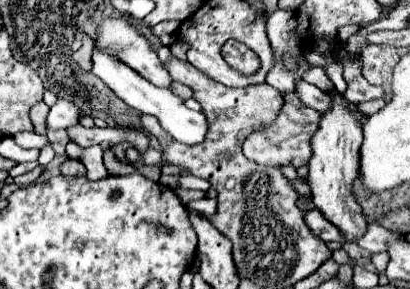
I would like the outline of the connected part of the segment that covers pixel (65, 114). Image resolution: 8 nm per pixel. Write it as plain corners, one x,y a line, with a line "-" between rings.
57,99
47,115
47,125
53,129
67,129
73,127
73,123
79,123
79,117
81,113
75,103
69,103
69,99

